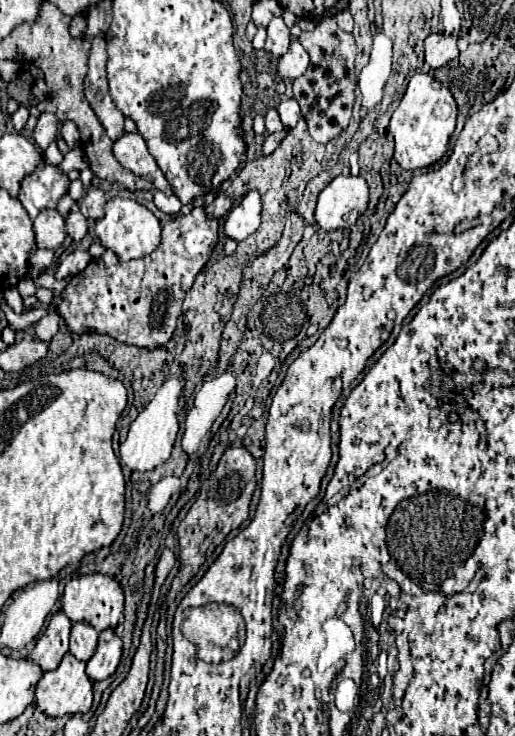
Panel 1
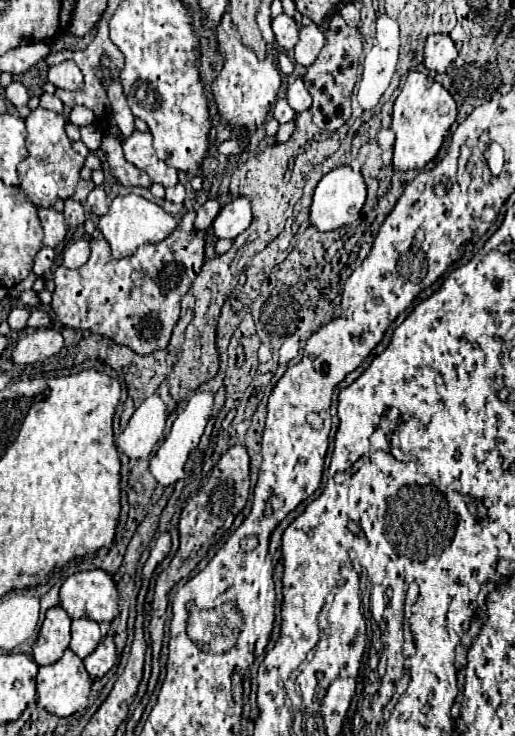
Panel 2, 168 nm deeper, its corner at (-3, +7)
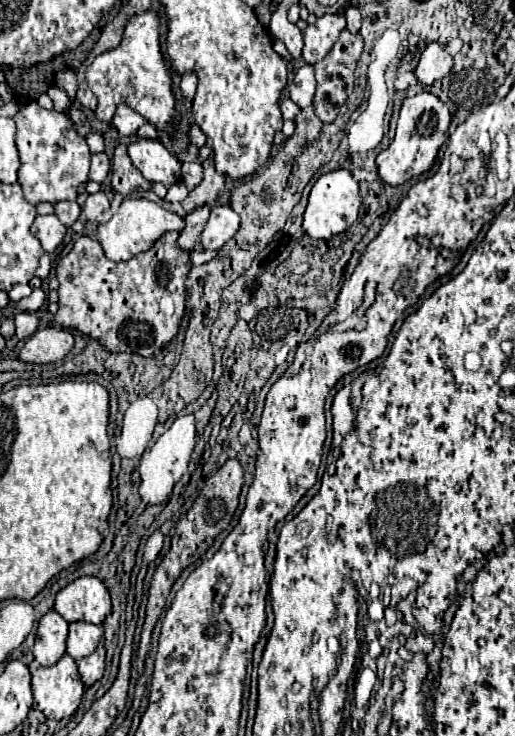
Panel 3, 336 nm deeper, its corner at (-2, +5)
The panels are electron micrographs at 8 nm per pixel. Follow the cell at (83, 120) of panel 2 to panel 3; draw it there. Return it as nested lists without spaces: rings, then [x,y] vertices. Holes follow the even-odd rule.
[[[144,12],[140,16],[132,16],[124,26],[124,36],[118,48],[108,50],[87,67],[85,79],[98,98],[95,116],[102,122],[110,122],[118,104],[128,104],[136,112],[140,112],[150,124],[158,130],[170,132],[170,122],[178,118],[174,110],[174,94],[172,80],[164,66],[164,56],[160,52],[160,30],[158,30],[158,14]]]

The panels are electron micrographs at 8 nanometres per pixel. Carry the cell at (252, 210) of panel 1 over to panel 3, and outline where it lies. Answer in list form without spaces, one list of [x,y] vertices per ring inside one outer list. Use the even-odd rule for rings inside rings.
[[[216,206],[210,212],[206,228],[200,236],[204,250],[220,250],[240,228],[240,216],[230,206]]]

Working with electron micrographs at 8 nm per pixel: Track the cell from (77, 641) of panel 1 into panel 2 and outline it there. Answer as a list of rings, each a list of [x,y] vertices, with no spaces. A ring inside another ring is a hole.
[[[79,618],[73,620],[71,624],[71,644],[69,648],[79,656],[79,658],[87,658],[99,644],[101,640],[101,632],[99,632],[99,624],[87,618]]]

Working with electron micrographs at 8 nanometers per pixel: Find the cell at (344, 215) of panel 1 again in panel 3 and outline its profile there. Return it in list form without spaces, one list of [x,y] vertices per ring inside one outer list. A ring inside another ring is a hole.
[[[334,170],[334,172],[322,174],[310,190],[302,228],[314,240],[332,240],[334,236],[348,230],[356,222],[360,204],[362,204],[362,198],[358,194],[358,182],[352,178],[348,170]]]

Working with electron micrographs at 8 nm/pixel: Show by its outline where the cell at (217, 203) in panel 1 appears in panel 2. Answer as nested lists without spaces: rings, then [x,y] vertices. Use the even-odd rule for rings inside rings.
[[[207,200],[199,210],[197,210],[197,218],[195,218],[195,230],[207,230],[215,216],[219,214],[221,210],[221,204],[217,200]]]

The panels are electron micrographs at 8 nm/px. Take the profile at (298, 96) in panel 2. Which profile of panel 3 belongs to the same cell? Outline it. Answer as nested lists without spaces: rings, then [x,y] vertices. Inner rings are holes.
[[[304,64],[298,68],[298,72],[294,74],[292,84],[288,86],[290,90],[290,98],[300,106],[306,108],[312,104],[314,92],[316,92],[316,80],[314,80],[314,66],[312,64]]]

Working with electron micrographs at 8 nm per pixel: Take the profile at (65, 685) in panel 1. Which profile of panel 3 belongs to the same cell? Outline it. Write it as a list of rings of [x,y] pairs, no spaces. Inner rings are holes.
[[[64,654],[54,666],[32,670],[32,694],[36,708],[42,710],[48,720],[72,716],[84,694],[76,662]]]

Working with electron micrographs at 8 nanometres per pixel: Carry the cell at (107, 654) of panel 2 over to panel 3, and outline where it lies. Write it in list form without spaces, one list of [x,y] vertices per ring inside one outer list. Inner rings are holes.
[[[100,644],[100,646],[94,650],[94,654],[76,660],[78,670],[80,670],[80,680],[84,682],[86,688],[92,686],[96,680],[102,678],[102,674],[104,674],[104,656],[106,656],[106,650],[104,650],[104,646]]]

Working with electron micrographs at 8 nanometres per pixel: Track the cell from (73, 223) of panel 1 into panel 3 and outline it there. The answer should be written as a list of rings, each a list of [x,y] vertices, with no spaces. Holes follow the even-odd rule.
[[[56,202],[54,204],[54,214],[58,216],[58,220],[64,224],[64,226],[72,226],[78,216],[80,216],[80,206],[76,202]]]

